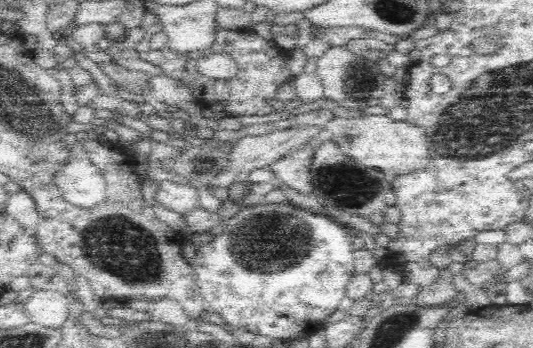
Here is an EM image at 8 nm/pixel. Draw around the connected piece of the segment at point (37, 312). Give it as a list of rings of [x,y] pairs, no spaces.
[[[42,289],[42,291],[34,290],[34,295],[25,300],[26,311],[29,317],[29,321],[45,325],[46,327],[62,327],[64,321],[66,321],[69,313],[68,296],[64,297],[60,291],[48,291],[48,289]]]

